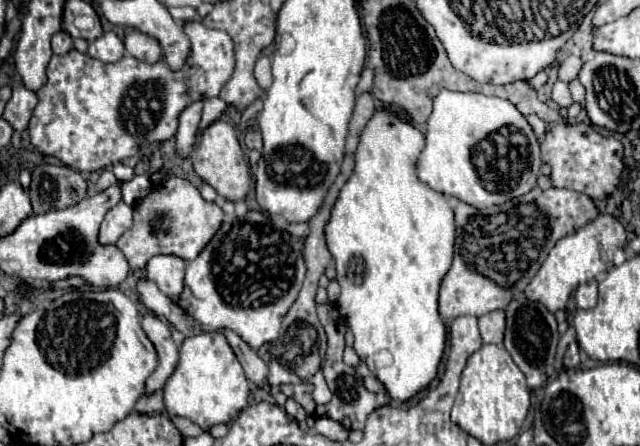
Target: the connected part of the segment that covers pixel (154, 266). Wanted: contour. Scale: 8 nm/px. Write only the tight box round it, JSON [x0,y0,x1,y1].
[147,255,185,299]

